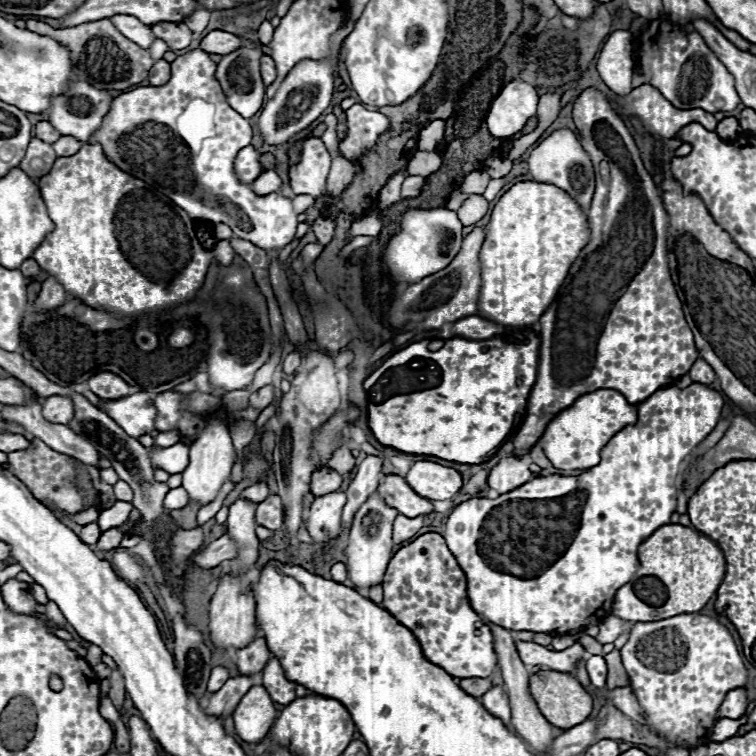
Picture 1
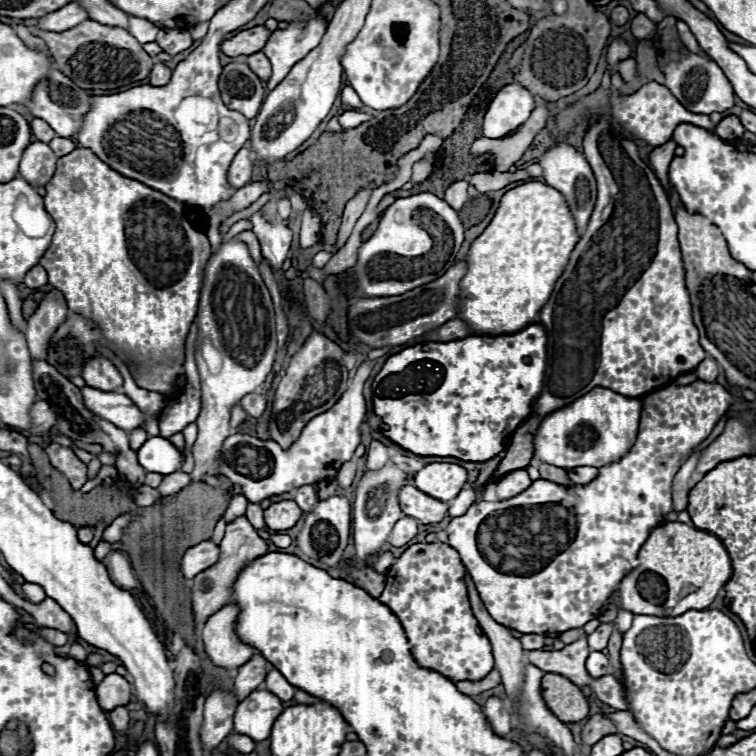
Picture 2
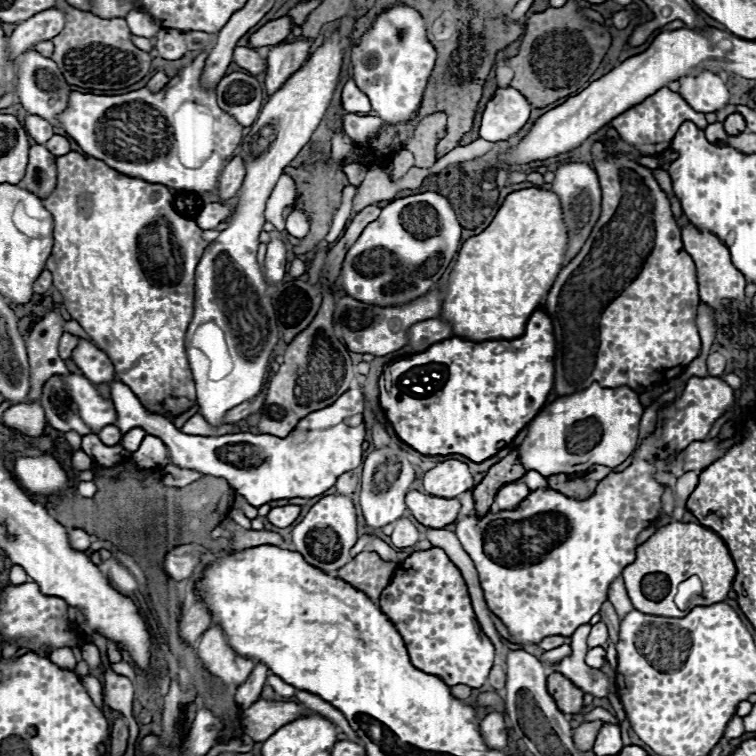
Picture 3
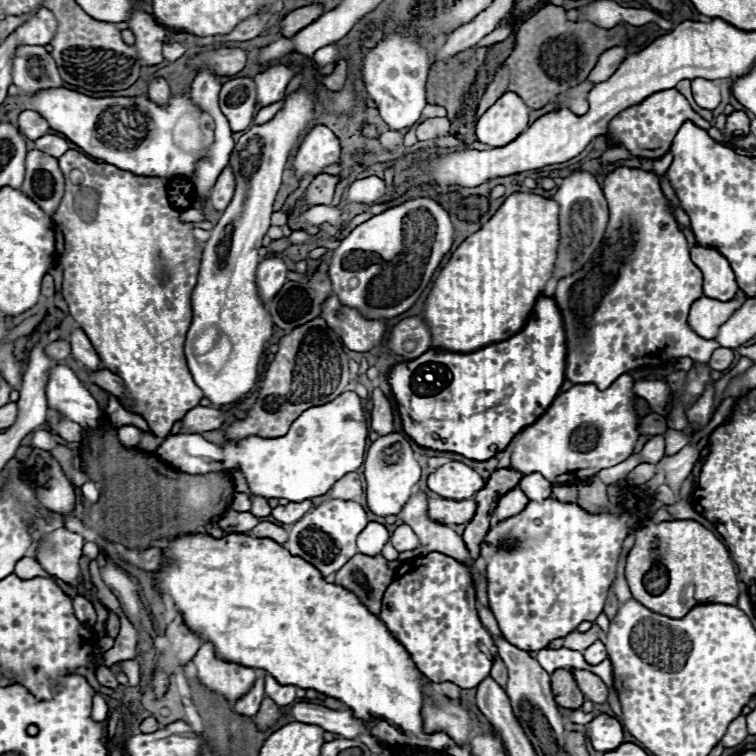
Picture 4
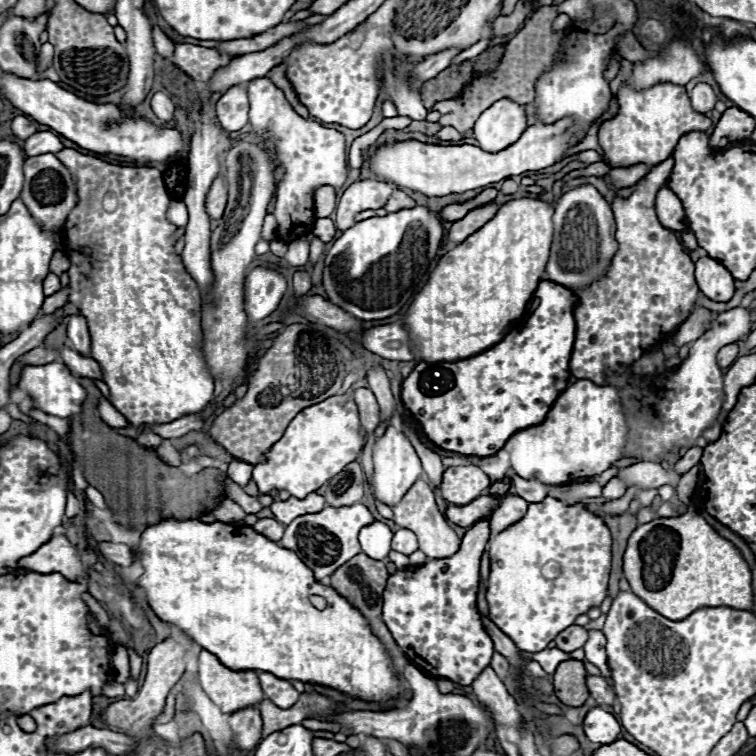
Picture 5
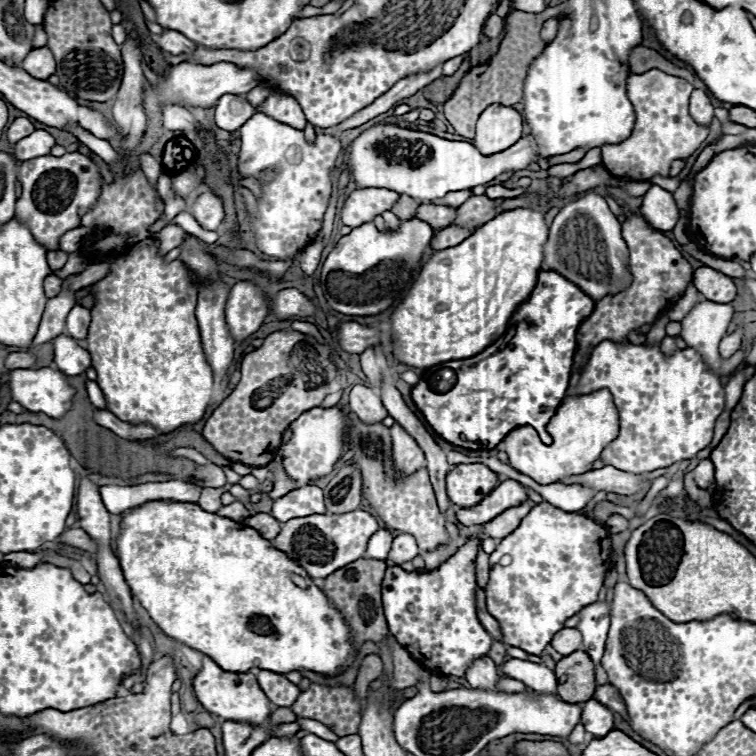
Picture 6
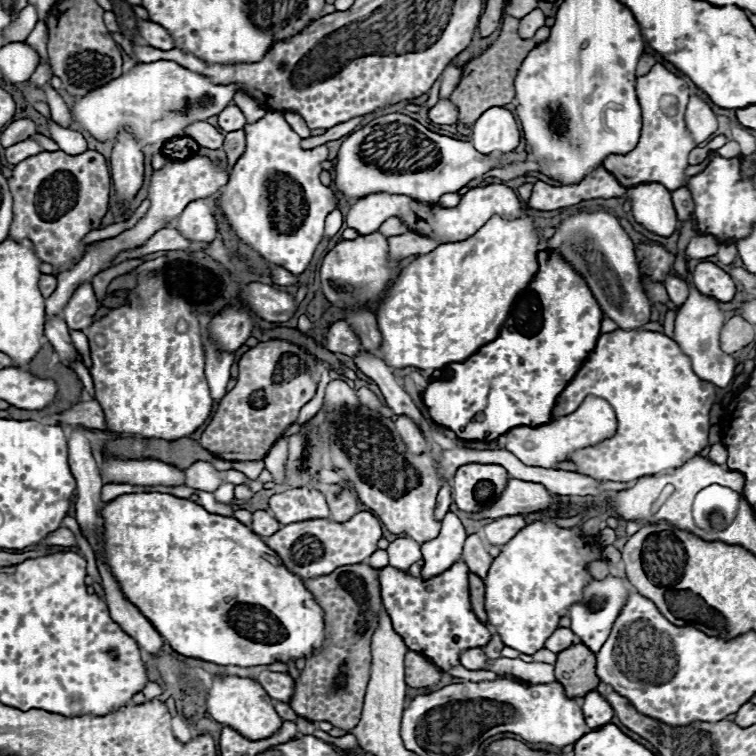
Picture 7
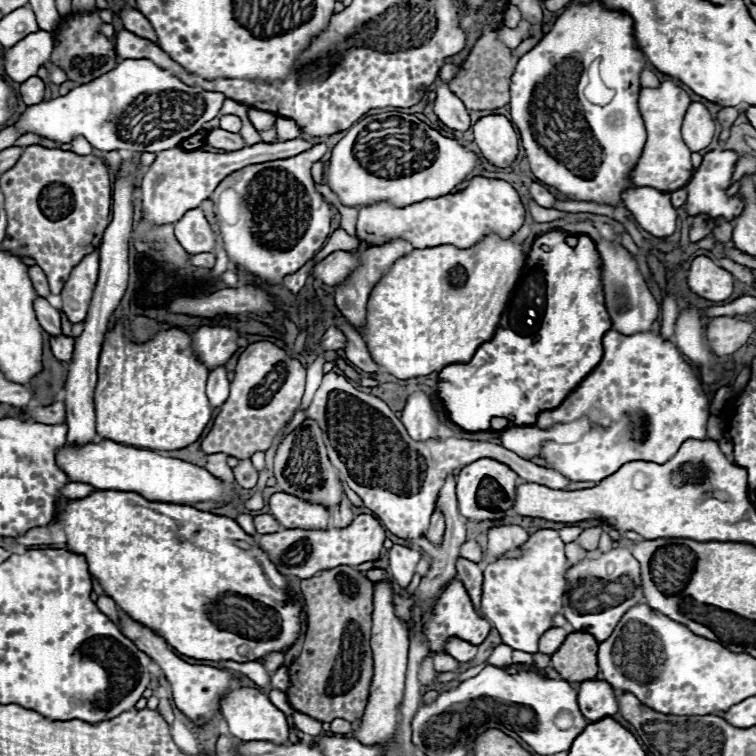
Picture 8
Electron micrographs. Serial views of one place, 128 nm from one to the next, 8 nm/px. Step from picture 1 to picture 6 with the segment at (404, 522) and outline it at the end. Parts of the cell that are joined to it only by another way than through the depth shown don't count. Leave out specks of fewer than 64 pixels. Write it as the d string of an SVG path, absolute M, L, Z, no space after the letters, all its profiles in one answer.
M412 534L396 536L392 542L392 550L390 550L388 558L394 564L402 564L402 562L410 562L414 556L418 556L418 546L416 546L416 540L412 538Z

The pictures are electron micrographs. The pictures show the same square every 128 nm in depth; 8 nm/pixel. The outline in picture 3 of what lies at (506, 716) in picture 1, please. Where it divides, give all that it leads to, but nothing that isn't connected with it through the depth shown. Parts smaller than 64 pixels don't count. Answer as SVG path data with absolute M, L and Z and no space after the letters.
M488 712L480 722L480 732L492 748L504 748L508 744L508 724L502 712Z

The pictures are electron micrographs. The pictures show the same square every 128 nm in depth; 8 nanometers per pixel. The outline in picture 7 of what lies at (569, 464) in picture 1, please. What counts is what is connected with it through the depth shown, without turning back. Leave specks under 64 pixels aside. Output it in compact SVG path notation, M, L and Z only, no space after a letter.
M588 396L572 414L566 414L558 420L552 420L544 426L518 426L508 430L506 434L506 450L512 452L520 462L528 466L540 466L540 468L552 468L556 470L560 462L564 462L564 456L572 456L576 450L586 446L596 446L616 434L616 414L612 406L596 396Z

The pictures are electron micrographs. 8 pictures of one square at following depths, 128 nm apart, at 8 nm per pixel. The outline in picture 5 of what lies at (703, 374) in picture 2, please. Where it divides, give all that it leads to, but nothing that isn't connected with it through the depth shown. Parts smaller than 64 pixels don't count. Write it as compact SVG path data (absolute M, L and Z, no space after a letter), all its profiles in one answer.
M736 344L724 346L724 348L718 352L718 366L720 366L720 368L730 368L736 358L738 358L738 346L736 346Z

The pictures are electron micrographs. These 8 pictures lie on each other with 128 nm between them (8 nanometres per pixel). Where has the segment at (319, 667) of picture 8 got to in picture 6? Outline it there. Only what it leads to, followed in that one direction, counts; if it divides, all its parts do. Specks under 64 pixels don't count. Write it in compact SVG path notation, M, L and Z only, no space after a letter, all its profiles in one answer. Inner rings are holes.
M358 558L348 566L342 566L334 574L330 574L322 588L328 600L344 614L344 618L348 618L348 624L352 626L352 640L356 646L362 646L366 640L384 642L390 638L390 630L386 626L382 600L380 600L384 572L386 572L386 562L372 558ZM310 684L292 704L292 712L298 718L312 718L334 726L340 738L356 734L360 728L360 700L354 696L352 688L344 686Z

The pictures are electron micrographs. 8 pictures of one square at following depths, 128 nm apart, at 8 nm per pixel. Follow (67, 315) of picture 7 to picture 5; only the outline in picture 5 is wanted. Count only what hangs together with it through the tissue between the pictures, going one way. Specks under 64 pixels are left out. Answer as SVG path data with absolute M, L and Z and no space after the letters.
M76 314L70 316L68 320L68 340L74 346L76 352L80 352L82 356L90 356L90 334L88 334L88 326L86 326L86 318Z

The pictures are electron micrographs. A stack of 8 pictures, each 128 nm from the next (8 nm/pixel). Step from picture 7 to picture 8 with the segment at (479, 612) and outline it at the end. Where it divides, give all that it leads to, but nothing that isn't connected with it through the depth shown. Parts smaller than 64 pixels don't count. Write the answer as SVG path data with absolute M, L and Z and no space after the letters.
M460 558L460 562L456 562L456 570L458 570L458 578L464 582L474 610L480 610L480 596L482 596L482 568L466 558Z

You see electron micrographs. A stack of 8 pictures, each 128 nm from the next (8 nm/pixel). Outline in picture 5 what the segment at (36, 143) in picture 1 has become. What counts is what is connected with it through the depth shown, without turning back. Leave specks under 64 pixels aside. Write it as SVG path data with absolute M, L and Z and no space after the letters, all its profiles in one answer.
M40 154L40 156L28 156L24 162L24 188L20 198L28 206L30 214L38 220L38 224L44 230L58 232L60 226L64 226L64 218L68 216L68 210L76 206L76 188L68 174L68 168L54 156L54 154Z

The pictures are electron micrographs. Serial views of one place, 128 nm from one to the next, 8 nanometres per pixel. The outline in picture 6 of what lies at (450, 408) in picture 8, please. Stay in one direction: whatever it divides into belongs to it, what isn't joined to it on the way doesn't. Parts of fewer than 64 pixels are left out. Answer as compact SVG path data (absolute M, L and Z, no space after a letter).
M554 270L540 272L538 284L532 290L530 298L518 306L510 318L506 334L488 346L488 350L482 350L464 362L442 362L422 372L420 382L412 386L412 400L416 408L422 412L438 436L460 448L492 450L506 438L508 432L518 426L536 428L542 442L551 444L552 438L546 431L546 424L566 396L572 356L576 352L576 330L580 322L592 312L592 302L594 300L588 294L584 294L576 284L568 282Z

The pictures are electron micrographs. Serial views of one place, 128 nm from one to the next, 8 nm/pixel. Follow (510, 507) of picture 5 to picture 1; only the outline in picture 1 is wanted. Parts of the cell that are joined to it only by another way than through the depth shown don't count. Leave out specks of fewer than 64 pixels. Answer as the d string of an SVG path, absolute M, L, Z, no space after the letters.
M508 456L502 458L488 474L488 486L498 494L506 494L524 482L530 482L534 474L528 468L528 456Z

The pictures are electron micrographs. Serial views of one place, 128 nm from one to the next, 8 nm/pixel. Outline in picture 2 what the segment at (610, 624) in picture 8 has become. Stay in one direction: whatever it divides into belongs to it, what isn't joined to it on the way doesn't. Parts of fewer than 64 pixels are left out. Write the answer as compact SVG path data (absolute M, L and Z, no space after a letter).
M590 652L588 660L586 660L586 670L590 672L592 678L600 678L608 674L608 656L604 656L602 652Z

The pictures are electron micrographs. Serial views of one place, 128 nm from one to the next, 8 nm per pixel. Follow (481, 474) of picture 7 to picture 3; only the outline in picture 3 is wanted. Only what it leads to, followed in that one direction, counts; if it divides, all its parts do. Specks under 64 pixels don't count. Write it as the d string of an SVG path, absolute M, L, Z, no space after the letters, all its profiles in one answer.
M446 460L436 464L424 474L422 484L428 494L440 498L456 498L458 494L474 488L474 480L468 466L458 460Z

